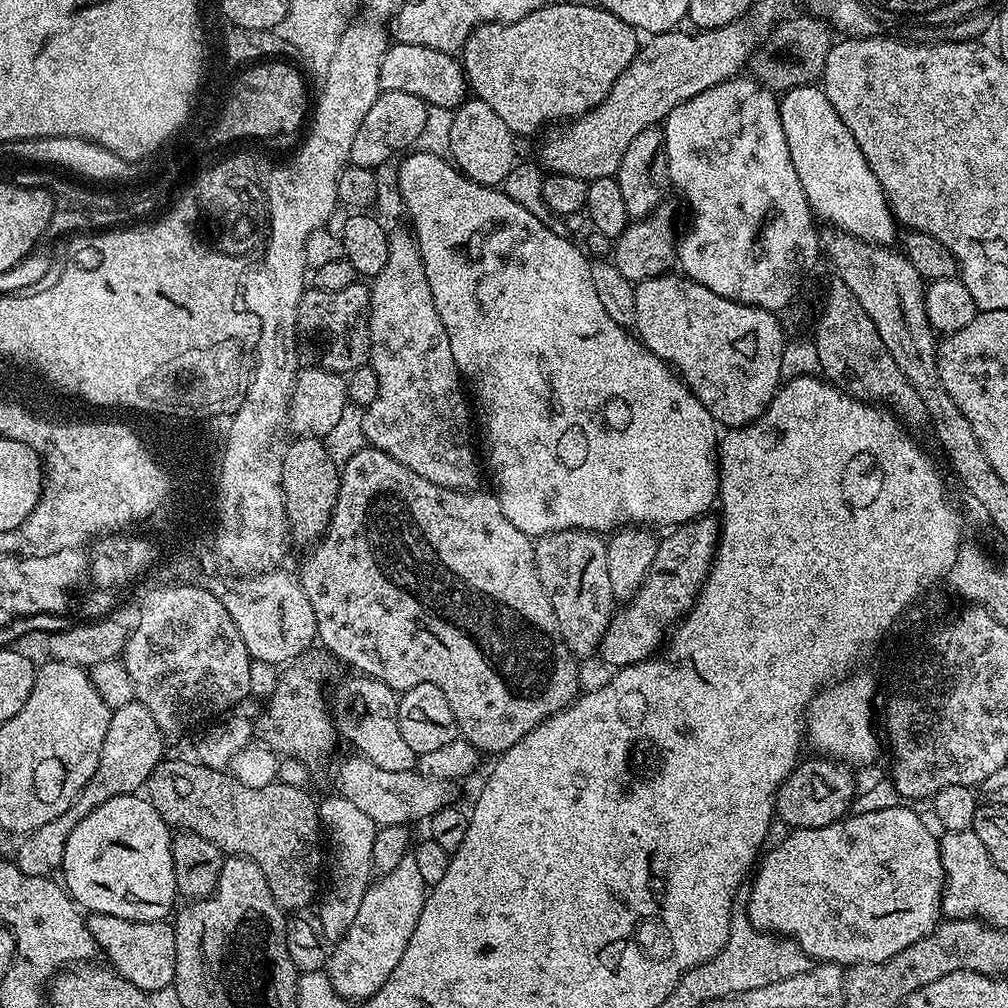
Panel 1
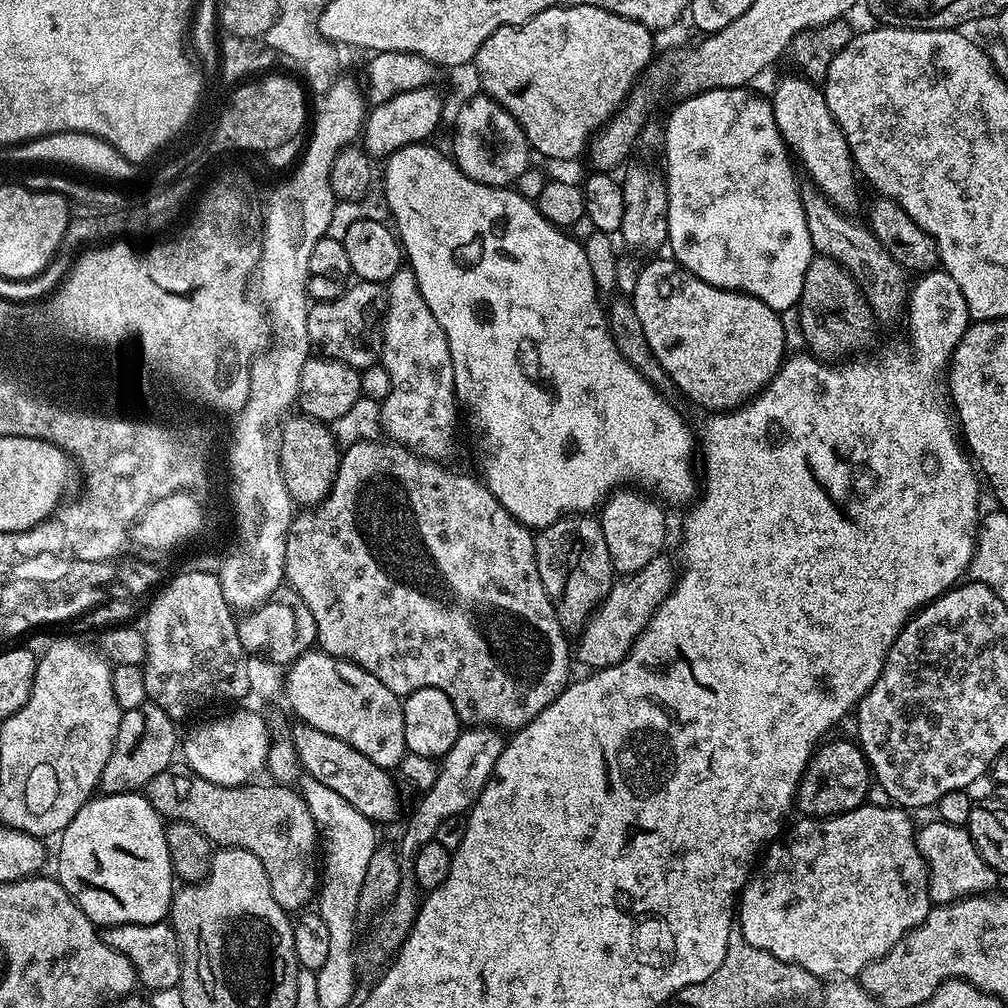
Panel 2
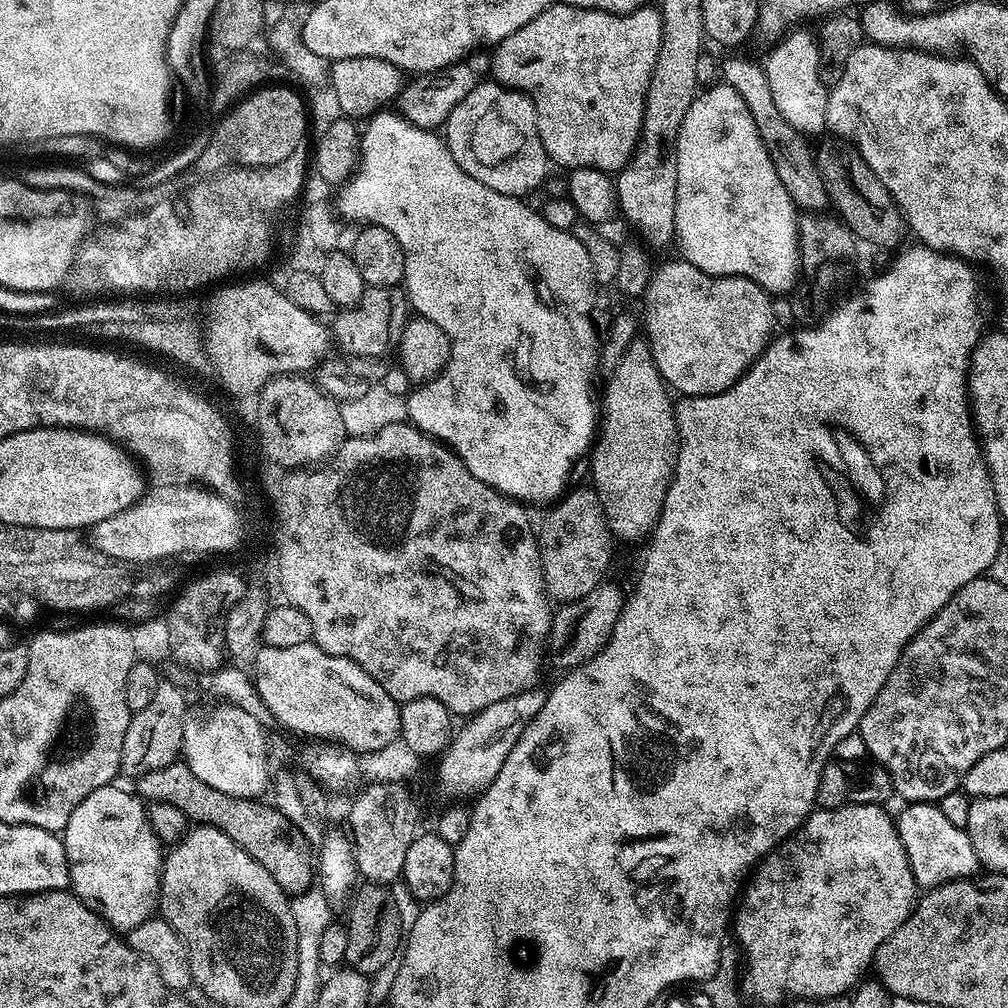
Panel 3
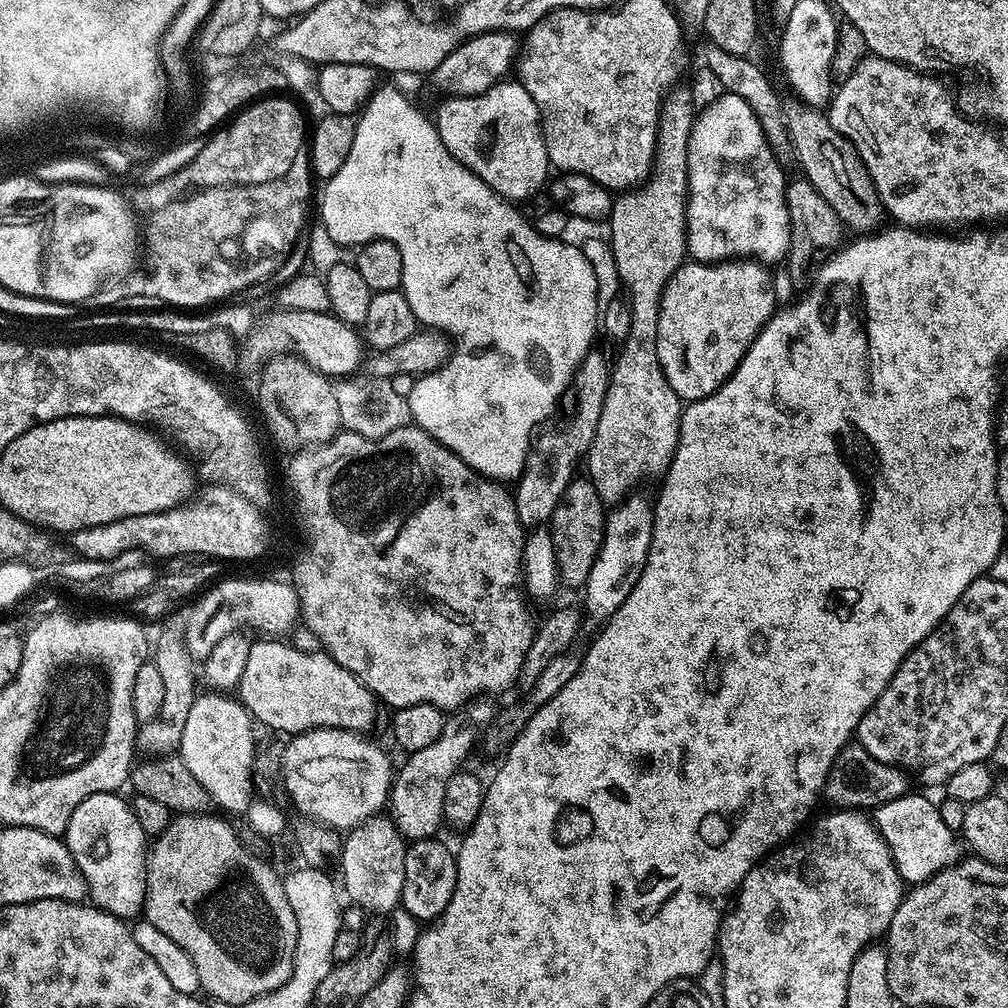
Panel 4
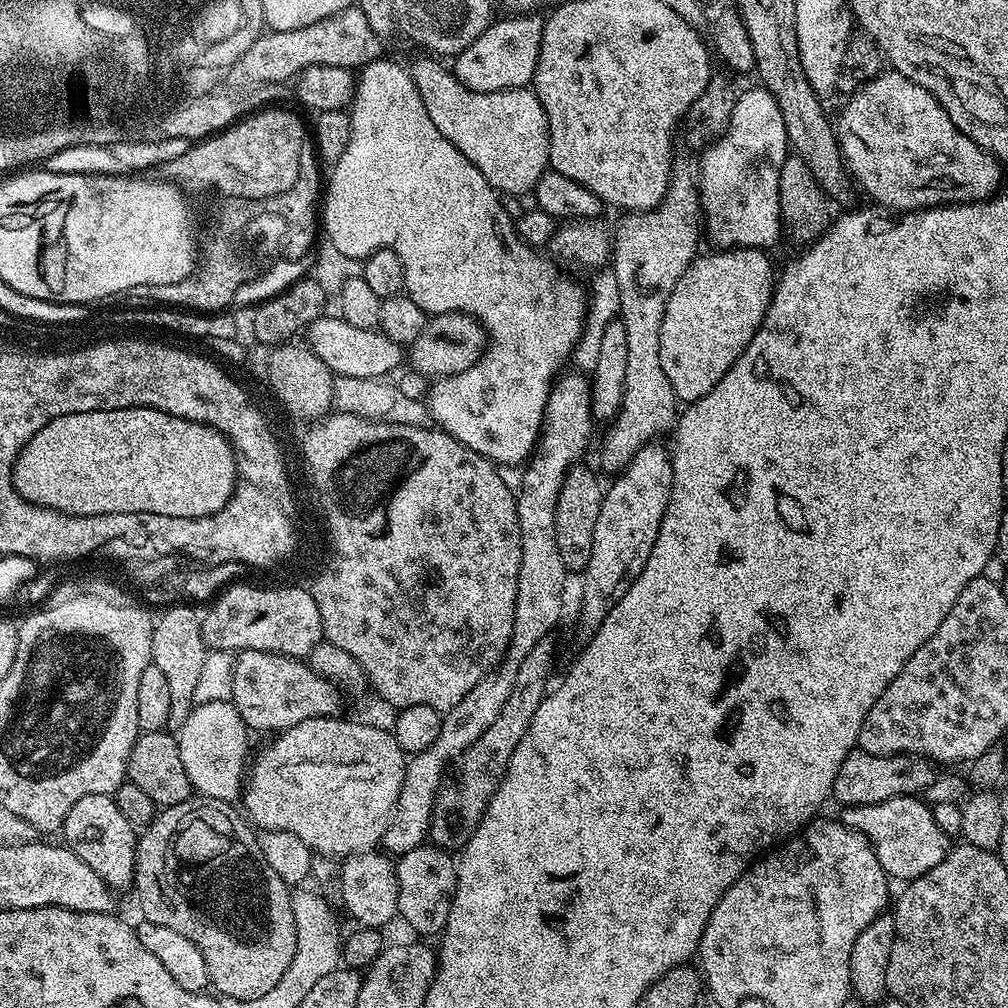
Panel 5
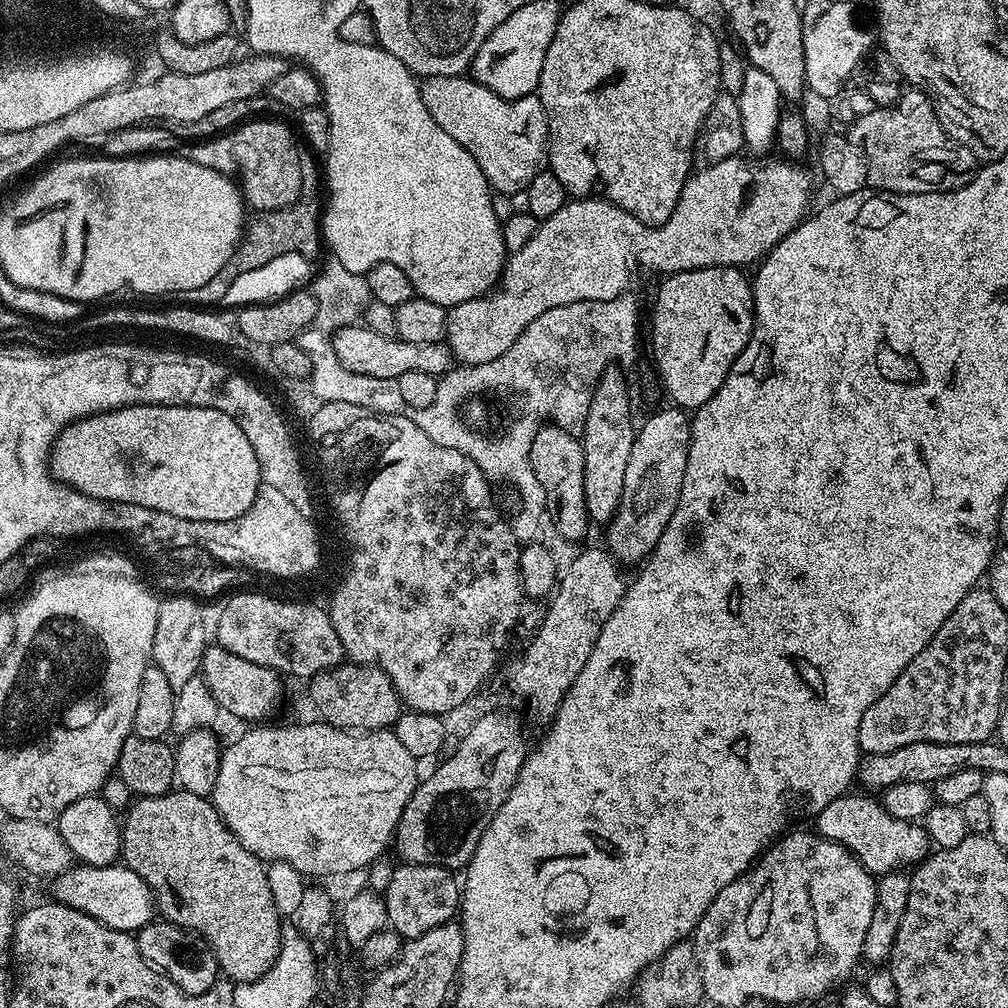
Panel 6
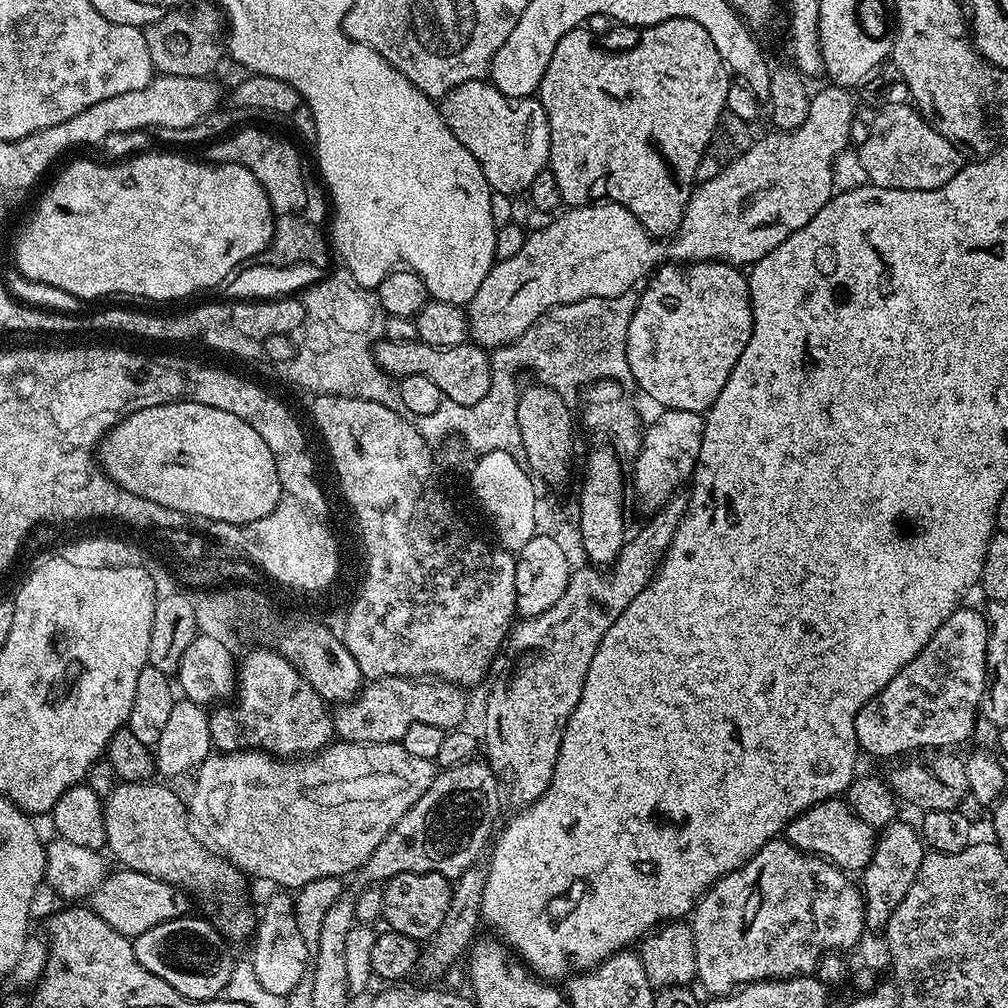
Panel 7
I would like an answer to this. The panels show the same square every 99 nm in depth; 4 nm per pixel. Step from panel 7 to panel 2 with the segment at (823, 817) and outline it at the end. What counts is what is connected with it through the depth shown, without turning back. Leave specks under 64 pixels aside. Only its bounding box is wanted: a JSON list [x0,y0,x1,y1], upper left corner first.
[916,818,998,905]

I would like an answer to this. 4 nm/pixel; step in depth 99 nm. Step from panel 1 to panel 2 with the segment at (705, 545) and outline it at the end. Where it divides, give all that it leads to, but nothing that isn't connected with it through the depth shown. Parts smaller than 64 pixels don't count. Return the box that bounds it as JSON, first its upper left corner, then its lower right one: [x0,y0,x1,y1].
[574,558,674,670]

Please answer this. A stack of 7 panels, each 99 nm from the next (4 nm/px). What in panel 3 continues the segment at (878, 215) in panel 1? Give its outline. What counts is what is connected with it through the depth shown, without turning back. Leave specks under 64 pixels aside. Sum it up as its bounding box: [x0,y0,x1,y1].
[762,30,829,134]

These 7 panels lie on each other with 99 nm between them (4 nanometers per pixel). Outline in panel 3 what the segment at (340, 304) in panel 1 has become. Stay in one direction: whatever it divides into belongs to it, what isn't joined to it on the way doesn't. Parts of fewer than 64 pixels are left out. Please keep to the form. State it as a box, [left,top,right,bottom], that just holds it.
[330,287,410,358]

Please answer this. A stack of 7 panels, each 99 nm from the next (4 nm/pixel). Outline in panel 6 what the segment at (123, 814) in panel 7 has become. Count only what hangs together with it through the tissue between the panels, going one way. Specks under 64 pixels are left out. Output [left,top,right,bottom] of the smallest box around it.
[122,790,282,982]

